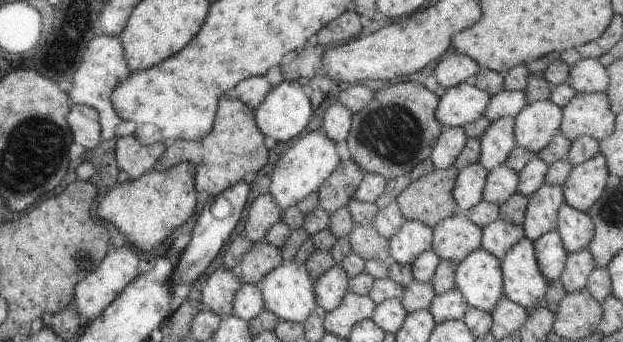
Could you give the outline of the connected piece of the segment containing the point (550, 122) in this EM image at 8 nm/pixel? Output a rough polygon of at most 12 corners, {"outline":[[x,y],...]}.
{"outline":[[548,99],[514,117],[515,145],[537,155],[558,133],[562,109]]}

